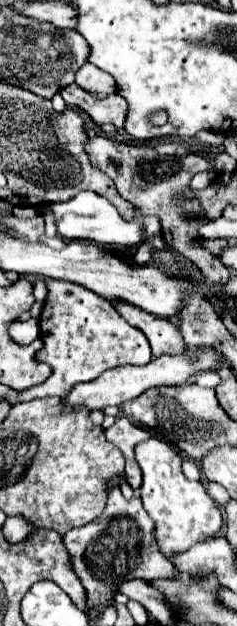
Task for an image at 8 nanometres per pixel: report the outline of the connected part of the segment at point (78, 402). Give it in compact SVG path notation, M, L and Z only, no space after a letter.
M195 348L201 352L199 360L195 364L189 362L191 350L187 350L185 354L179 356L161 356L161 358L153 358L147 366L119 366L119 368L111 368L105 370L99 378L91 380L91 382L83 382L83 384L75 384L69 394L63 398L63 408L65 410L73 410L73 408L87 408L89 412L93 410L103 410L107 406L121 406L127 400L137 398L139 394L143 394L147 388L153 386L179 386L191 380L193 374L197 372L207 372L207 370L215 370L219 368L219 352L213 348Z

